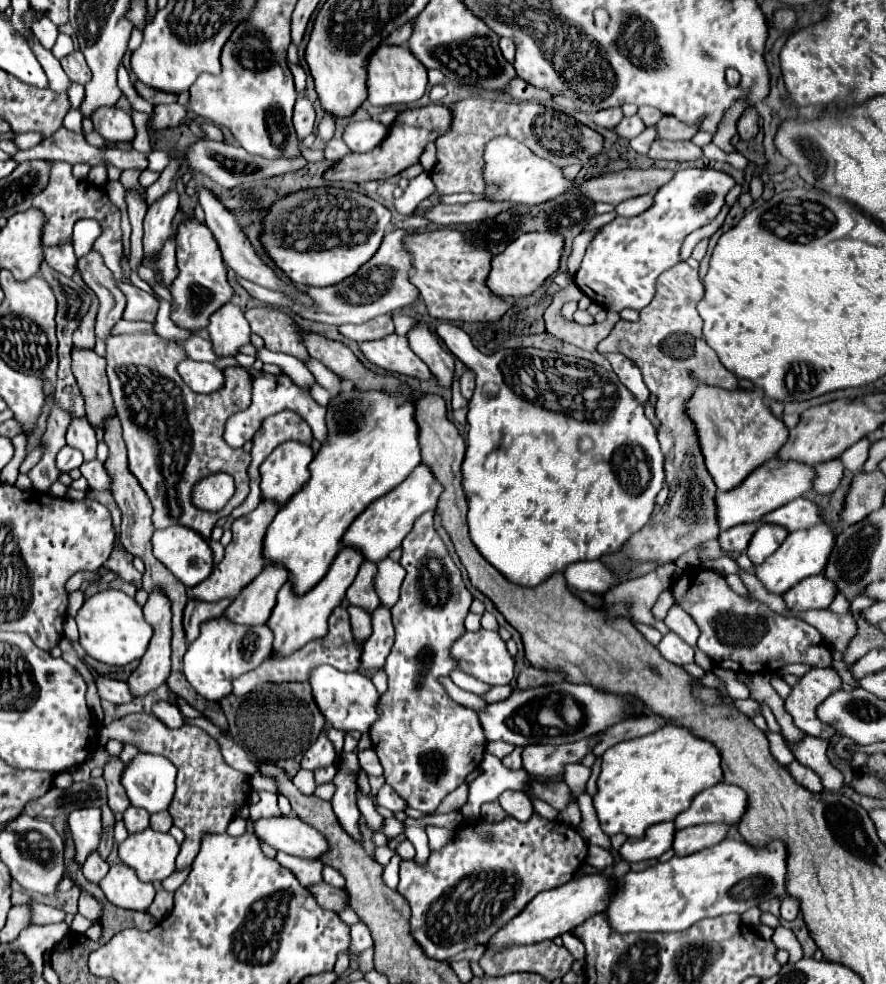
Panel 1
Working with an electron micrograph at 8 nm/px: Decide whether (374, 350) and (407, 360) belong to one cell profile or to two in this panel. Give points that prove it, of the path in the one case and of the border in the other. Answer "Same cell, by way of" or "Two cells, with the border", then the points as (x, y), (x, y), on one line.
Same cell, by way of (391, 355)

